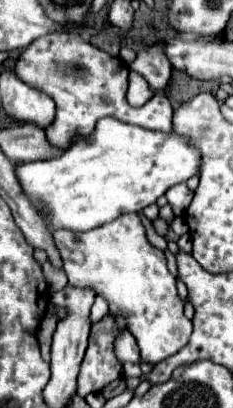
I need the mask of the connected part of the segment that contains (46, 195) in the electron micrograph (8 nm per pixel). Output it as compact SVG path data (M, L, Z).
M102 117L88 137L74 143L60 157L22 163L16 167L16 177L38 211L42 207L46 209L46 213L42 213L46 225L62 225L70 231L90 231L118 219L124 213L140 213L144 207L156 203L156 199L164 195L172 185L184 183L190 177L198 175L200 163L202 155L196 147L192 147L190 137L186 135L178 135L174 131L150 131L138 125L126 125L114 117Z

